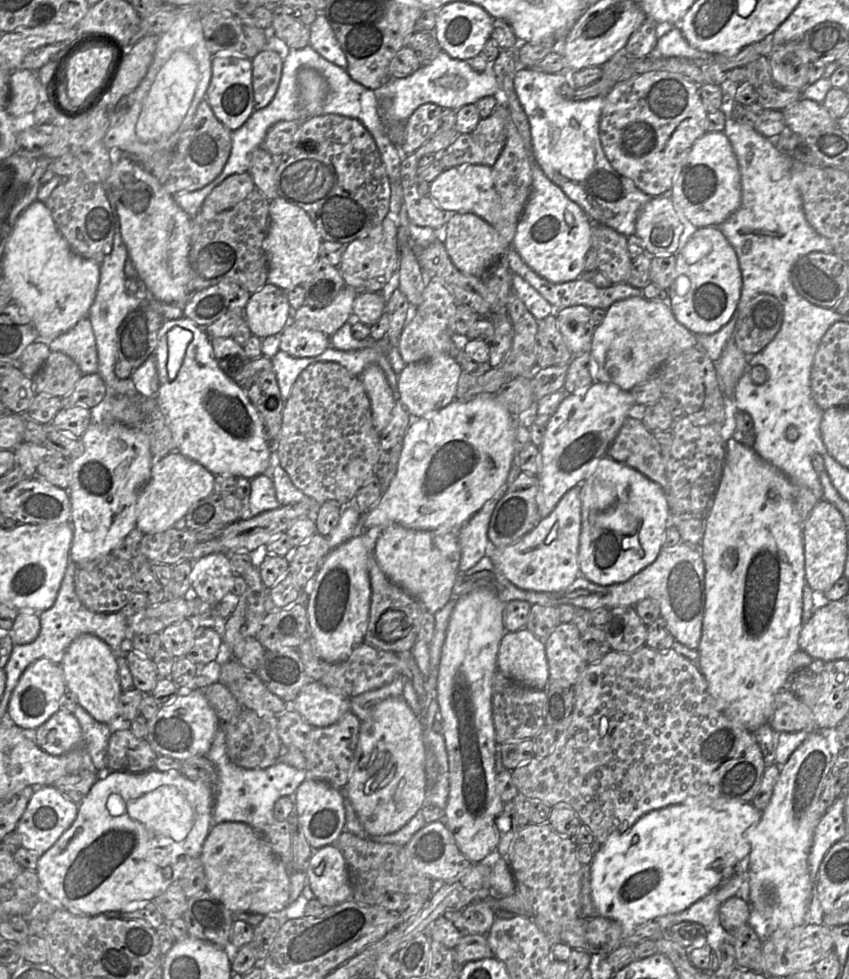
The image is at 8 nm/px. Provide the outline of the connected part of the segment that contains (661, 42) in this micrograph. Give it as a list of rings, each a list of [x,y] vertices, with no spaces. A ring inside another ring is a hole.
[[[677,26],[658,38],[655,50],[663,58],[700,59],[716,63],[714,54],[699,51],[690,46]]]

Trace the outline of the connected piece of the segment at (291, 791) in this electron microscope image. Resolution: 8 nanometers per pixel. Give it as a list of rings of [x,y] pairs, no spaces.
[[[221,723],[206,756],[213,762],[218,773],[218,793],[212,811],[213,824],[226,821],[244,822],[257,831],[263,831],[264,826],[274,818],[273,808],[276,801],[284,796],[293,797],[300,784],[310,777],[308,771],[298,770],[280,759],[264,769],[237,766],[228,757],[225,725]]]

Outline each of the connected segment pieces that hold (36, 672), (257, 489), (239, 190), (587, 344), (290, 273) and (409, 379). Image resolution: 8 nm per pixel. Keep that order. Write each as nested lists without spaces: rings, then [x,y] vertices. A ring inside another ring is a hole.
[[[44,657],[39,658],[21,674],[9,700],[8,715],[20,728],[36,730],[61,708],[64,691],[65,680],[61,665]]]
[[[270,472],[257,475],[250,482],[251,492],[249,497],[241,499],[243,502],[241,519],[250,519],[262,512],[281,506],[276,497]]]
[[[249,171],[232,174],[210,192],[201,206],[200,214],[204,218],[212,218],[235,206],[254,189],[256,186]]]
[[[575,305],[555,311],[562,336],[574,355],[590,351],[596,329],[592,309]]]
[[[276,196],[269,203],[269,228],[263,241],[263,249],[268,262],[268,283],[284,291],[303,285],[319,259],[319,249],[323,240],[317,233],[308,214],[299,206]]]
[[[441,353],[424,361],[408,363],[397,377],[397,400],[412,418],[431,415],[456,399],[461,373],[461,366],[448,353]]]

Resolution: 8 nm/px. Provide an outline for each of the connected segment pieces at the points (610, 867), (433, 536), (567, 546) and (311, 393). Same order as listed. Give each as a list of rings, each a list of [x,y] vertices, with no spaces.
[[[707,796],[688,797],[678,804],[668,805],[652,810],[639,818],[628,830],[613,832],[607,840],[601,844],[601,848],[594,855],[590,864],[590,887],[592,902],[601,917],[618,922],[623,931],[634,931],[638,926],[668,914],[680,913],[705,895],[724,884],[734,874],[736,864],[750,853],[749,832],[759,823],[761,818],[759,809],[751,802],[726,798],[709,798]]]
[[[399,524],[382,528],[375,544],[374,556],[386,576],[416,598],[434,614],[452,598],[460,562],[457,531],[414,530]]]
[[[581,485],[568,490],[552,512],[515,543],[491,547],[488,555],[502,574],[520,589],[558,592],[580,574],[578,550],[581,534]]]
[[[320,361],[310,364],[304,369],[294,382],[290,397],[284,402],[282,424],[276,439],[275,462],[287,472],[292,483],[308,498],[317,504],[333,500],[346,506],[351,504],[357,491],[375,475],[375,464],[380,451],[380,437],[372,419],[371,402],[359,376],[350,373],[345,367],[336,362]]]

